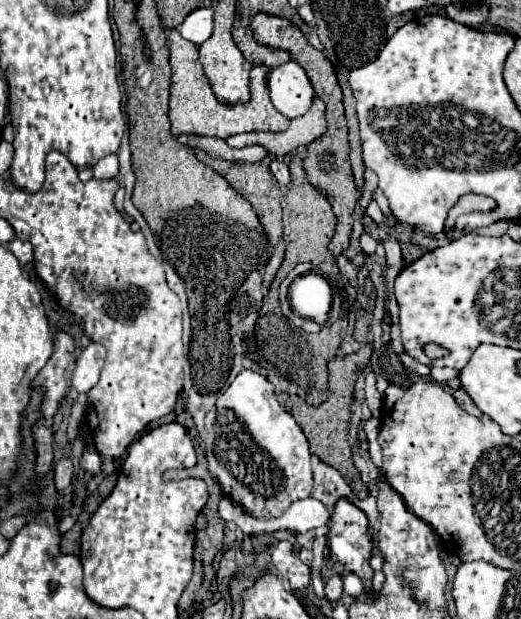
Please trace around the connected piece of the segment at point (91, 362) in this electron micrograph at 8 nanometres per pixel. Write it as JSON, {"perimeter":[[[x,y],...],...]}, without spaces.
{"perimeter":[[[90,342],[78,356],[72,374],[72,388],[76,388],[78,392],[88,392],[100,378],[104,358],[106,358],[106,348],[98,342]]]}

